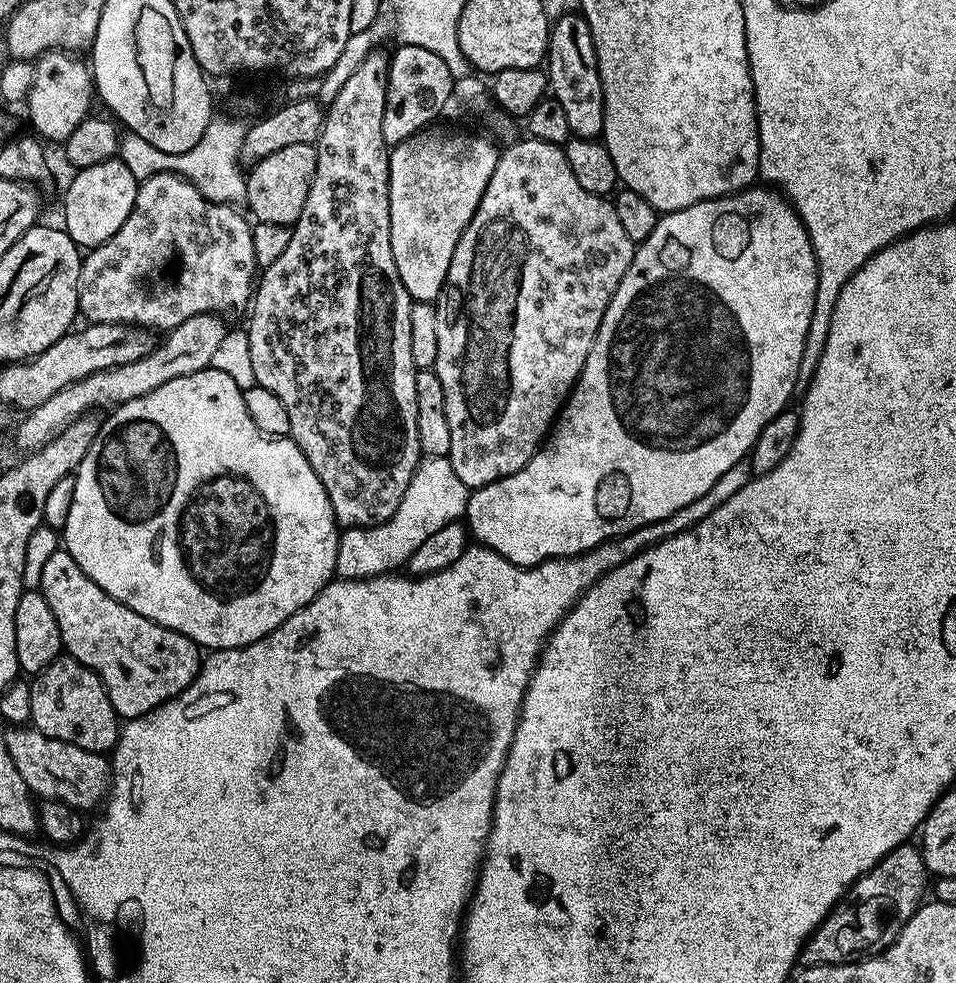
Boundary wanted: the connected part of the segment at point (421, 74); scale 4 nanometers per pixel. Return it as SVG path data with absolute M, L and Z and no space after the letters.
M400 44L397 52L391 53L388 62L388 89L386 90L386 114L382 114L382 138L385 144L395 146L416 132L425 131L433 123L432 120L444 107L448 100L453 99L452 85L454 83L450 70L446 70L446 62L433 54L431 50L422 50L422 46Z

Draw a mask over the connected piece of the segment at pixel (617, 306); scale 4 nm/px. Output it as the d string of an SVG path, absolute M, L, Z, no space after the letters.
M749 186L730 196L703 200L694 206L661 215L651 234L639 241L633 251L630 266L622 282L618 282L618 290L614 290L610 306L606 306L606 314L602 318L602 326L598 326L586 366L582 366L582 374L576 379L575 388L564 401L564 407L560 409L560 415L556 417L540 449L530 458L530 462L526 462L526 466L522 466L522 470L475 489L469 495L466 527L471 539L477 545L494 550L502 558L514 562L519 568L532 568L543 560L563 560L589 552L602 542L670 518L670 514L682 510L682 506L690 506L690 502L702 498L702 494L706 494L706 490L710 490L710 486L714 486L714 482L718 482L718 478L730 470L730 466L751 453L766 422L789 407L788 399L796 383L802 380L800 363L814 314L817 286L816 255L808 231L791 204L771 187Z

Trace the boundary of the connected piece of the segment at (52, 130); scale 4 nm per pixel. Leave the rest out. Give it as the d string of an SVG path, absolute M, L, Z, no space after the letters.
M49 50L43 53L34 65L33 84L26 99L28 116L36 127L37 137L45 141L62 142L72 133L74 126L78 126L78 122L82 122L89 115L88 106L94 98L89 65L85 61L83 64L80 58L67 50Z

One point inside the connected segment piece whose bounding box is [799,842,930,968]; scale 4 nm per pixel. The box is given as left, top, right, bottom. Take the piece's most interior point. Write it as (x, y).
(866, 921)

